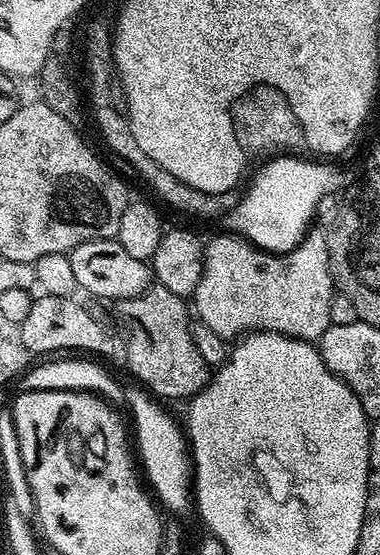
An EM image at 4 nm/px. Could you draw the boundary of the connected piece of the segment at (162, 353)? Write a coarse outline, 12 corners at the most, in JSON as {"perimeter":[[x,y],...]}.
{"perimeter":[[151,285],[119,299],[125,363],[158,400],[202,391],[210,364],[186,300]]}

